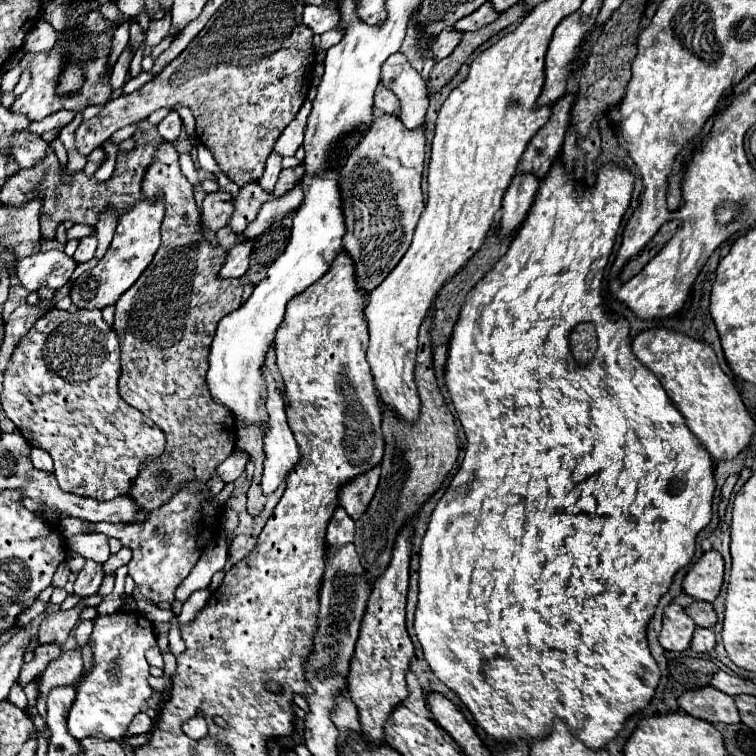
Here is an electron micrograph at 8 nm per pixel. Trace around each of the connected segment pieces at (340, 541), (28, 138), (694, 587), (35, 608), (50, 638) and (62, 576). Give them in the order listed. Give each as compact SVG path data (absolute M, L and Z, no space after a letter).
M337 508L329 526L327 526L327 544L331 548L341 548L343 544L351 544L355 534L355 522L345 512L345 508Z
M27 130L15 134L11 138L13 142L13 158L19 164L19 168L33 168L47 156L47 142L41 140L35 134L29 134Z
M717 550L705 552L683 578L683 590L695 600L713 602L723 584L723 558Z
M35 601L27 610L24 610L17 619L18 626L24 628L39 614L44 612L49 602Z
M77 604L75 608L67 610L65 614L55 614L53 612L51 616L45 616L45 620L39 626L37 644L59 644L63 648L69 632L79 622L79 614L81 614L81 608Z
M65 562L61 563L54 576L53 576L53 580L52 580L52 585L53 587L59 587L59 588L64 588L65 584L68 581L68 577L70 575L70 569L68 568L68 566L66 565Z

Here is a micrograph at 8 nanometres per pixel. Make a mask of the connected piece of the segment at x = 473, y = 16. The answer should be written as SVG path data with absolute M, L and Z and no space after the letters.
M481 4L475 12L471 12L469 16L461 18L453 28L459 30L459 32L467 32L467 30L477 30L477 28L483 28L487 26L489 22L493 22L497 16L495 16L495 10L491 8L491 4Z

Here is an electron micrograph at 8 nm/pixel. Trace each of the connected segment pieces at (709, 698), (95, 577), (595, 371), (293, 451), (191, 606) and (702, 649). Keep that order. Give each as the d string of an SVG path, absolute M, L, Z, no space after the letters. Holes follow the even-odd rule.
M705 686L699 690L687 690L683 696L679 696L679 708L685 714L711 722L711 724L717 724L717 722L739 724L741 722L733 698L711 686Z
M87 559L87 564L84 565L75 580L75 594L79 594L81 598L93 596L99 592L101 582L103 582L103 566Z
M557 158L549 174L539 182L533 206L507 254L485 274L483 280L477 282L473 290L469 290L449 340L445 384L467 436L467 452L449 490L437 504L421 544L415 632L435 676L463 700L477 724L495 740L509 738L517 742L519 738L543 738L549 734L553 720L563 718L585 746L599 750L619 734L627 716L649 706L661 672L647 646L647 624L659 598L669 590L675 572L691 562L697 534L711 522L715 492L711 454L689 432L685 418L673 406L657 376L651 374L651 370L645 368L631 352L629 322L625 318L611 318L603 306L603 272L623 214L629 208L633 184L635 174L631 174L625 164L619 166L609 162L599 168L597 182L591 188L577 192L579 184L567 176L563 160ZM581 322L591 322L597 332L597 352L583 364L575 360L569 344L571 332Z
M273 350L267 356L263 372L265 372L267 386L269 386L269 394L265 398L265 408L267 408L269 420L267 420L265 428L263 428L263 432L265 432L265 456L267 458L265 458L265 472L263 472L261 488L263 488L263 494L269 496L279 488L279 484L287 478L287 474L293 470L293 466L301 460L301 452L299 452L297 440L295 440L295 436L293 436L293 432L289 428L289 422L287 422L287 414L285 414L287 400L283 400L283 380L279 376L279 368L275 364L275 352Z
M197 590L197 592L193 592L191 598L183 604L183 612L177 616L179 618L179 624L187 624L187 622L194 620L197 612L205 606L209 594L211 594L209 590Z
M695 628L693 640L691 640L691 650L699 652L699 654L707 654L715 648L715 632L709 628Z

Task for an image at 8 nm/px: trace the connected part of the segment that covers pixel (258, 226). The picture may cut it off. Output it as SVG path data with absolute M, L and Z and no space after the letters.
M297 184L293 190L289 190L283 198L273 198L269 202L265 202L257 214L257 218L247 224L247 228L243 230L243 240L255 240L265 228L269 228L273 222L283 220L285 216L291 216L297 212L299 204L303 200L303 186Z

